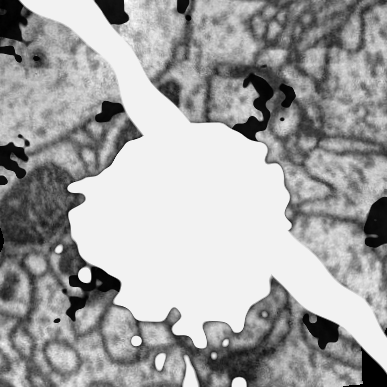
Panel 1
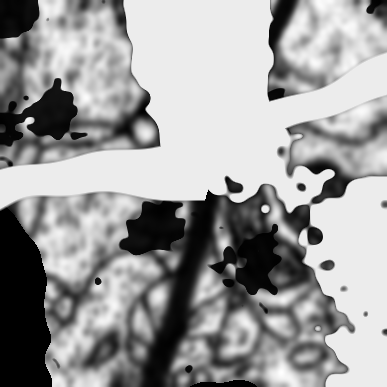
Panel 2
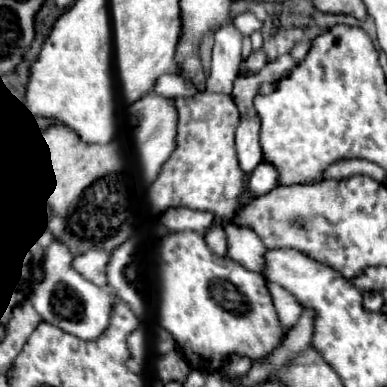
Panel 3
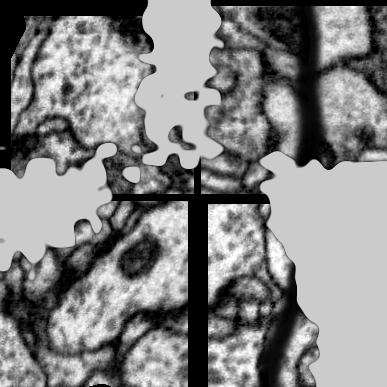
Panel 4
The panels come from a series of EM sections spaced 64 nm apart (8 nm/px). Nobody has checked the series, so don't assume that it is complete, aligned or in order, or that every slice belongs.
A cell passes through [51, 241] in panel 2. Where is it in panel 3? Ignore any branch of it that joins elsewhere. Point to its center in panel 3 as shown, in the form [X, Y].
[352, 222]

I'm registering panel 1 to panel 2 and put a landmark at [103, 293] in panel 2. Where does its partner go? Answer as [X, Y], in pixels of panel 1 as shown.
[352, 258]

